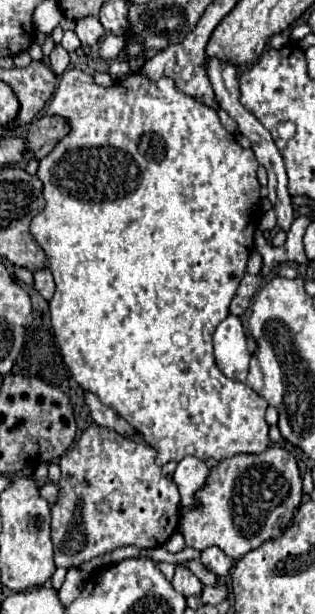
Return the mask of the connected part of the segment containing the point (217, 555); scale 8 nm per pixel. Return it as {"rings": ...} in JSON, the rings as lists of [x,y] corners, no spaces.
{"rings":[[[209,546],[201,552],[201,564],[211,570],[217,578],[227,578],[233,568],[233,560],[217,546]]]}

